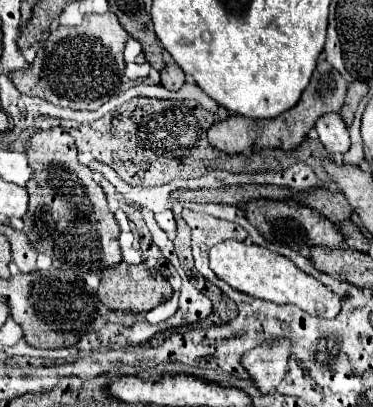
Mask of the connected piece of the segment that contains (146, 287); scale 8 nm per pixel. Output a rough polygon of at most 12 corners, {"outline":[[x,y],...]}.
{"outline":[[146,265],[100,271],[108,309],[148,311],[172,297],[170,283]]}

